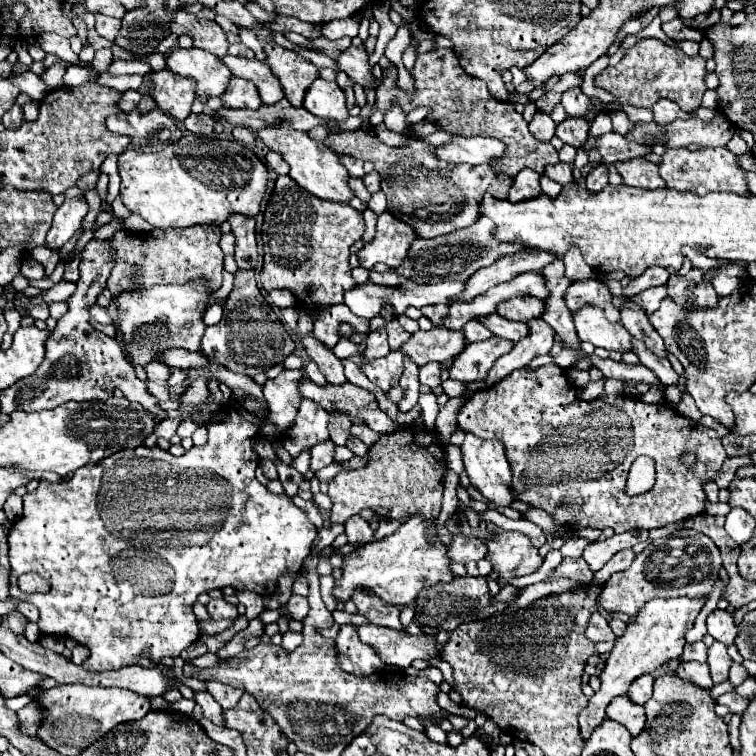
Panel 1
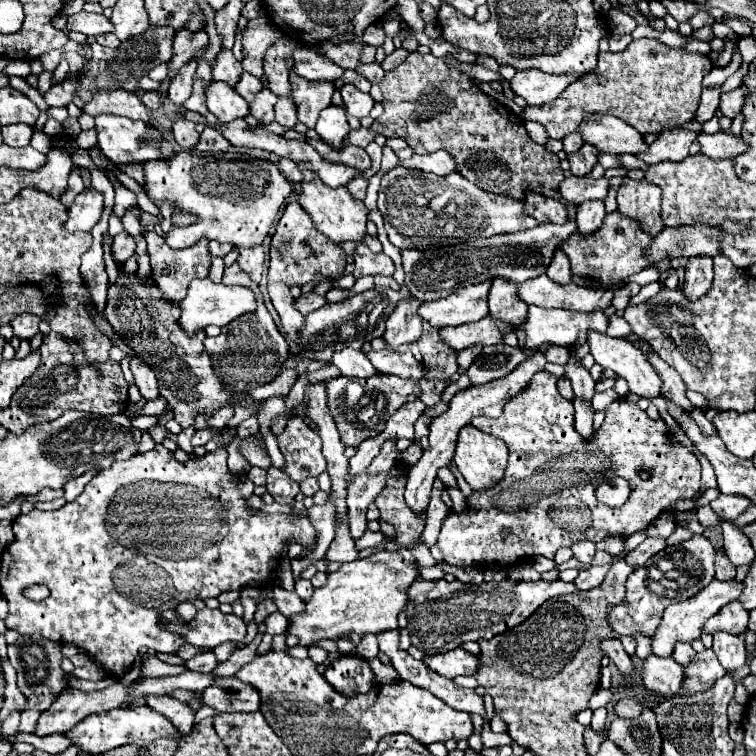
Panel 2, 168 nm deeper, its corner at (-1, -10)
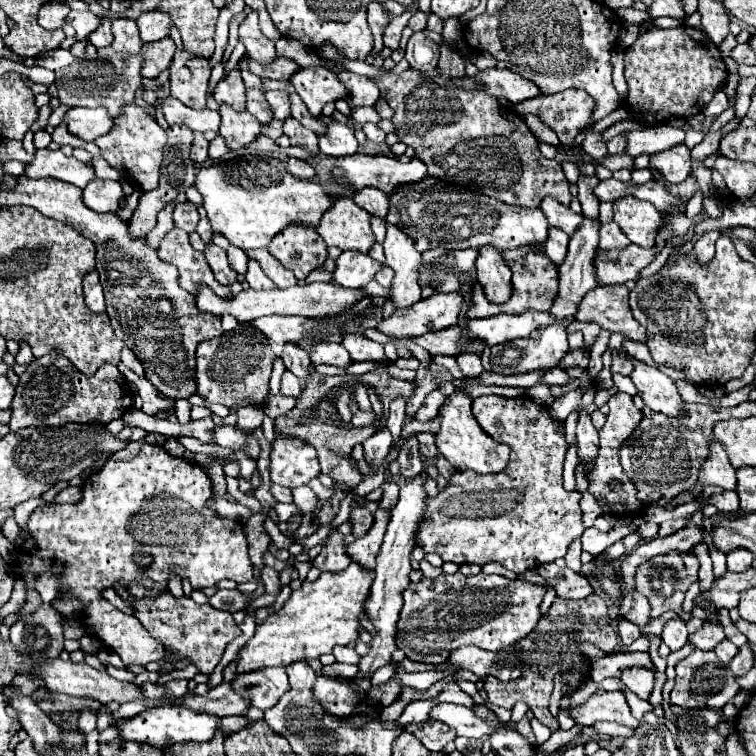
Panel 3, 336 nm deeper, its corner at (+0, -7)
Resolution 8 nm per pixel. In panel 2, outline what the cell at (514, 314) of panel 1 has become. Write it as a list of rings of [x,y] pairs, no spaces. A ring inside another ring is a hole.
[[[492,277],[490,293],[488,293],[488,307],[490,315],[504,321],[506,325],[518,325],[526,319],[528,305],[516,297],[516,283]]]

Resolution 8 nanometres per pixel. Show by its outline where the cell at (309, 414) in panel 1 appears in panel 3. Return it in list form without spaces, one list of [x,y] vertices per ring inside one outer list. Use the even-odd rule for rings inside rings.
[[[277,434],[271,450],[271,480],[285,488],[309,484],[321,474],[317,450],[309,442]]]

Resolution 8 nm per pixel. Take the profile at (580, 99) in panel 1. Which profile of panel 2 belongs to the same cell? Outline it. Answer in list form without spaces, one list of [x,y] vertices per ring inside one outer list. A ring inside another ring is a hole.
[[[586,115],[586,121],[580,125],[580,133],[586,143],[598,147],[602,153],[638,155],[648,149],[636,129],[612,115]]]

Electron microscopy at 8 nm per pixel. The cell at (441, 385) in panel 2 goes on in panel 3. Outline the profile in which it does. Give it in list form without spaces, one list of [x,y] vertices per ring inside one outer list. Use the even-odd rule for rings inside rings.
[[[433,390],[433,392],[423,400],[421,408],[417,410],[415,420],[419,420],[419,422],[427,422],[427,420],[435,418],[435,414],[437,414],[439,408],[443,406],[443,402],[445,402],[445,396],[443,396],[439,390]]]

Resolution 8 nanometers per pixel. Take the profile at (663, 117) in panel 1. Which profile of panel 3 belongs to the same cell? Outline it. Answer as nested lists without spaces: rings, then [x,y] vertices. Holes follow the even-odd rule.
[[[677,144],[675,148],[651,154],[651,166],[657,168],[669,182],[683,182],[691,172],[689,148],[685,144]]]

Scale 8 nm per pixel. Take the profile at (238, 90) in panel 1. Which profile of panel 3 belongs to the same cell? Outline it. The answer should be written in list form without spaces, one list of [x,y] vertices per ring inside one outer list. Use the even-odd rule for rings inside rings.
[[[265,92],[265,98],[269,102],[269,108],[273,112],[273,118],[281,118],[283,120],[283,118],[291,116],[287,92]]]

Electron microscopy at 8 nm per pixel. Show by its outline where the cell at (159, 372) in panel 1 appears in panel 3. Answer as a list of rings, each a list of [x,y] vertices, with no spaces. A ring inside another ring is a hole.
[[[123,348],[123,352],[121,352],[121,362],[123,362],[127,368],[131,368],[137,376],[143,378],[143,366],[139,364],[139,358],[137,358],[129,348]]]

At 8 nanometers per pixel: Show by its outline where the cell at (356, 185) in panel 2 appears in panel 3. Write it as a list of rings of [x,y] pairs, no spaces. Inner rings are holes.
[[[361,188],[353,194],[353,200],[357,206],[365,208],[369,214],[375,214],[375,216],[381,216],[385,218],[387,210],[389,210],[389,200],[387,196],[383,196],[383,192],[375,190],[375,188]]]

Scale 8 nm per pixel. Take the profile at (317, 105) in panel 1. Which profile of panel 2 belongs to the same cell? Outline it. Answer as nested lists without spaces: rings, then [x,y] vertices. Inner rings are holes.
[[[330,105],[324,111],[320,111],[320,119],[316,123],[316,133],[324,143],[332,145],[332,149],[340,151],[344,139],[350,133],[350,127],[346,121],[346,111],[336,105]]]

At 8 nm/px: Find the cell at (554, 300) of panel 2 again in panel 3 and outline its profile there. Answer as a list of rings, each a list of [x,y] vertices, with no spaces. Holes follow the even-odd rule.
[[[597,286],[581,298],[575,318],[581,322],[597,322],[609,332],[645,342],[645,328],[633,320],[627,298],[629,290],[625,286]]]

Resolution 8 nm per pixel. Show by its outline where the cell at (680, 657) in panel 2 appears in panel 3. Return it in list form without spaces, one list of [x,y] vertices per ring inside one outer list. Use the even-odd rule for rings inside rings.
[[[675,618],[675,620],[669,620],[663,628],[663,634],[661,634],[663,642],[671,648],[671,652],[677,652],[685,646],[689,634],[687,634],[687,628],[685,628],[685,622],[681,618]]]

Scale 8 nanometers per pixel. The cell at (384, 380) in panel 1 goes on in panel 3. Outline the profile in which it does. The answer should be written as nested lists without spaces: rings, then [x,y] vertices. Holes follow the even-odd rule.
[[[323,342],[323,344],[315,346],[315,350],[311,352],[311,362],[313,364],[333,364],[333,366],[339,366],[339,368],[347,368],[353,360],[347,354],[347,350],[343,348],[343,344]]]

